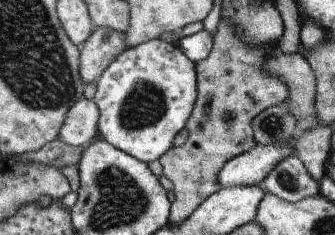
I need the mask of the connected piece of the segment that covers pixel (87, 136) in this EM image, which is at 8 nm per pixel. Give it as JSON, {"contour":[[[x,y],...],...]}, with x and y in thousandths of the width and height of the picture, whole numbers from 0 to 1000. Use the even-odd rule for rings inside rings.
{"contour":[[[242,421],[197,481],[197,515],[173,566],[182,596],[218,621],[260,626],[299,587],[293,443],[275,421]]]}

